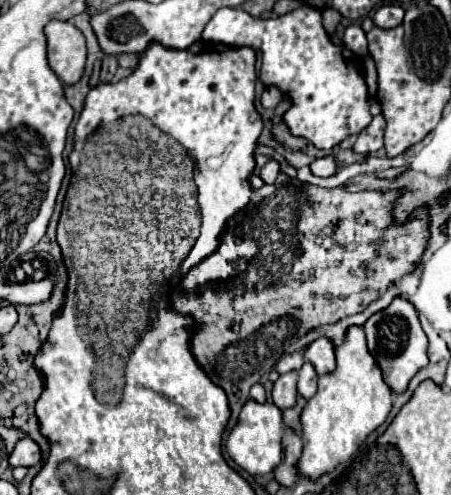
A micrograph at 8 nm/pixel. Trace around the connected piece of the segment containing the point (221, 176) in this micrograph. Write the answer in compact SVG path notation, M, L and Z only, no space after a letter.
M198 40L186 50L176 50L154 42L140 54L140 62L130 76L122 78L118 84L100 84L88 92L84 110L76 122L76 146L70 154L72 170L78 166L80 152L94 130L118 118L136 114L154 122L154 126L158 126L164 134L170 134L180 146L186 148L186 154L194 160L194 184L198 188L198 208L202 216L202 230L198 230L200 236L194 238L194 246L190 246L190 254L186 254L186 270L218 248L218 234L222 234L224 222L250 202L252 188L248 178L254 170L254 148L262 132L262 120L254 108L255 64L256 52L248 46L234 48L228 44Z

